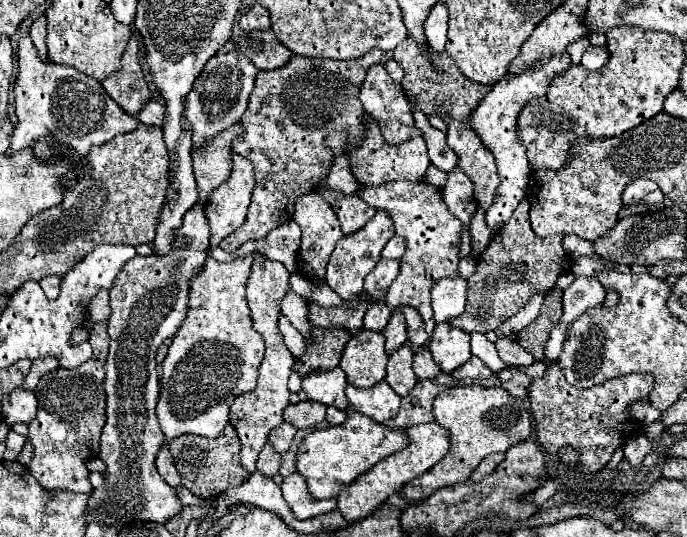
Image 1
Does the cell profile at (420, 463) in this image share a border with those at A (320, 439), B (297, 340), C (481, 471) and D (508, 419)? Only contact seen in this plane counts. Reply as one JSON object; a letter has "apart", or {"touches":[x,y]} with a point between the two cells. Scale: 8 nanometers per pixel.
{"A":{"touches":[378,461]},"B":"apart","C":"apart","D":{"touches":[437,461]}}

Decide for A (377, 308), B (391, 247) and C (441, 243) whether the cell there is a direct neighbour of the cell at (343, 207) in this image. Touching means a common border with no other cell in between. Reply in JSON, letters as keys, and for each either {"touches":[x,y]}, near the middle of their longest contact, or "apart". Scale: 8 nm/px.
{"A":"apart","B":"apart","C":{"touches":[366,201]}}

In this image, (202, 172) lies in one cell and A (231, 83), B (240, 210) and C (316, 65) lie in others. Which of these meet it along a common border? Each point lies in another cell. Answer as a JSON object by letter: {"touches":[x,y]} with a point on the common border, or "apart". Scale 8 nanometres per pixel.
{"A":{"touches":[216,136]},"B":{"touches":[224,182]},"C":{"touches":[238,136]}}

